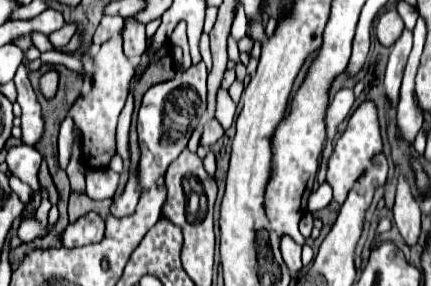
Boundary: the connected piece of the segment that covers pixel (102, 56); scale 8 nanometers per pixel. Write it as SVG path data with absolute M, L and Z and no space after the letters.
M114 37L106 41L100 51L94 55L94 75L92 75L92 87L84 91L82 97L76 99L76 103L70 109L70 117L82 131L82 155L84 155L84 165L88 169L104 169L108 167L110 159L116 153L116 123L118 115L124 107L124 101L128 97L128 87L130 79L134 75L132 63L126 59L122 53L122 37Z

